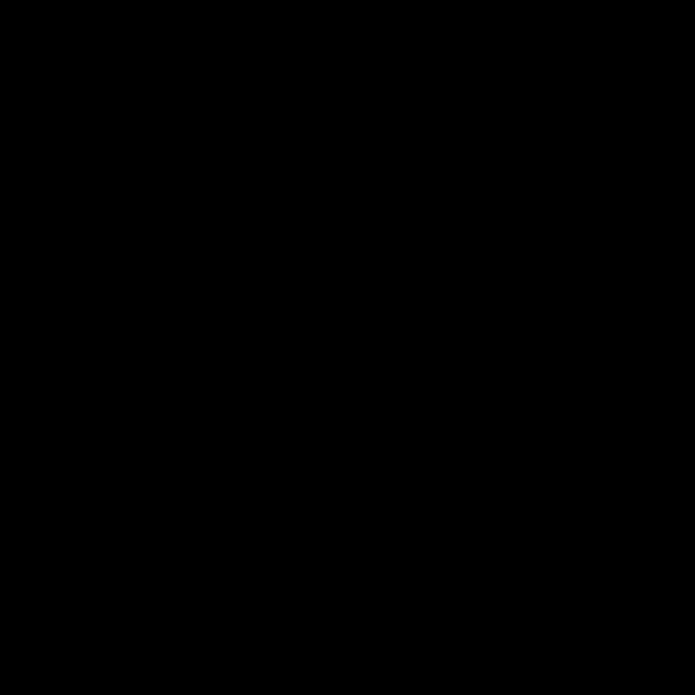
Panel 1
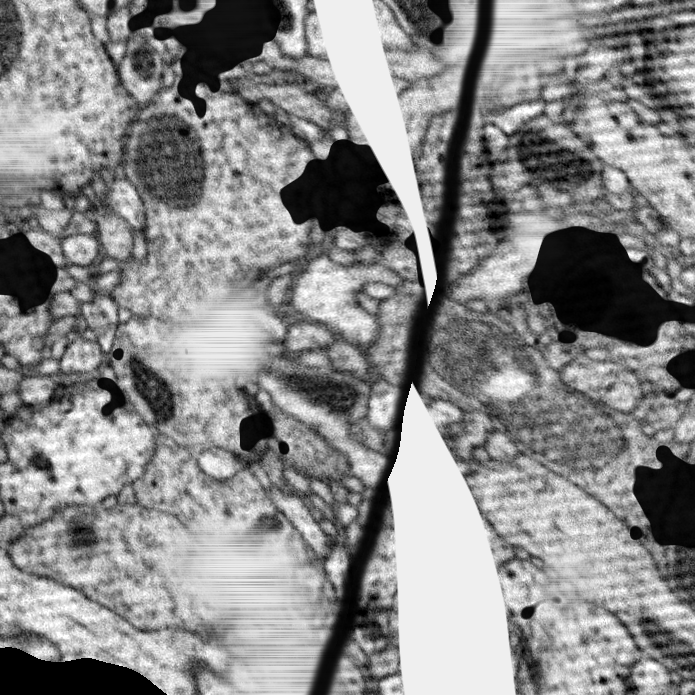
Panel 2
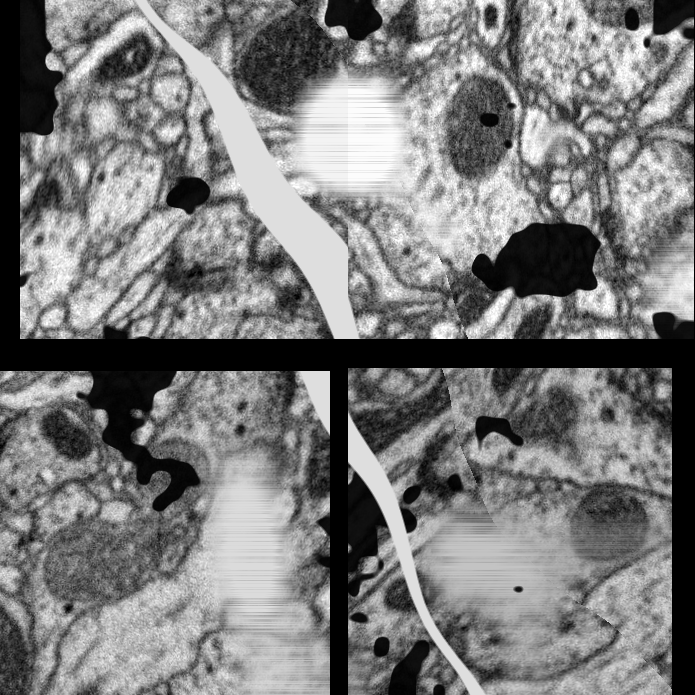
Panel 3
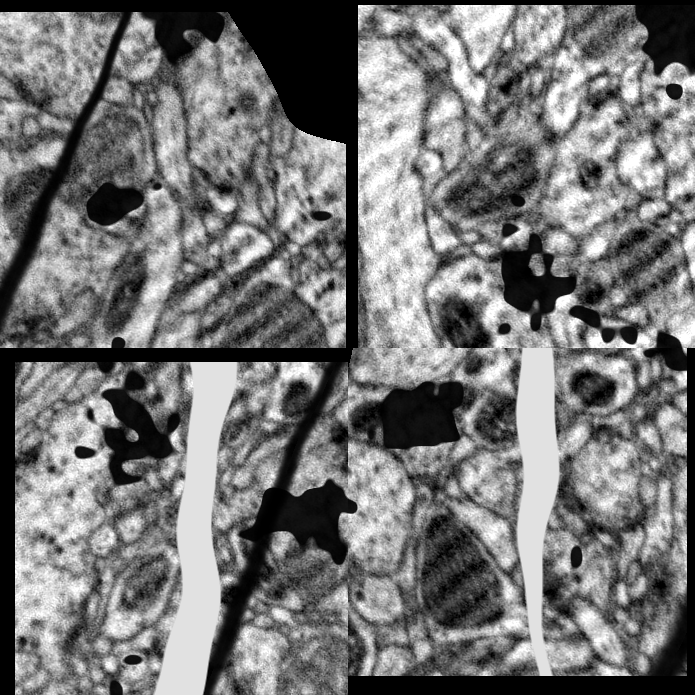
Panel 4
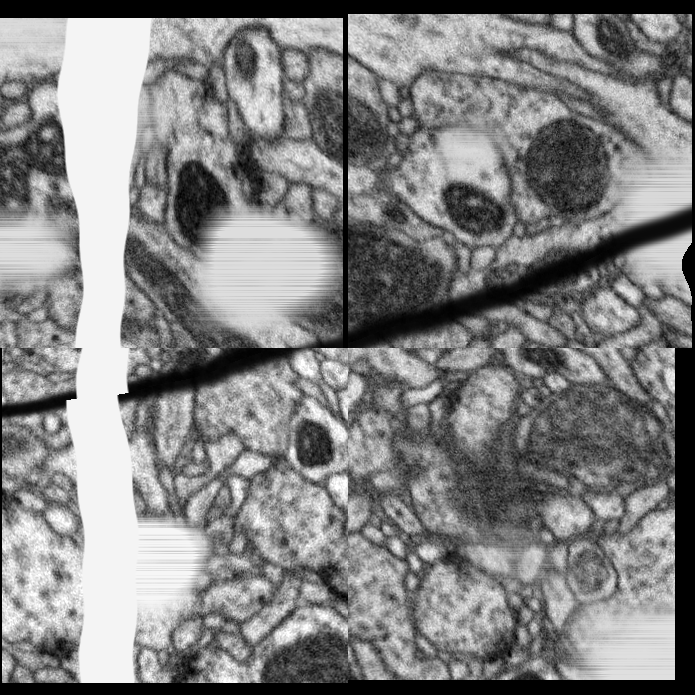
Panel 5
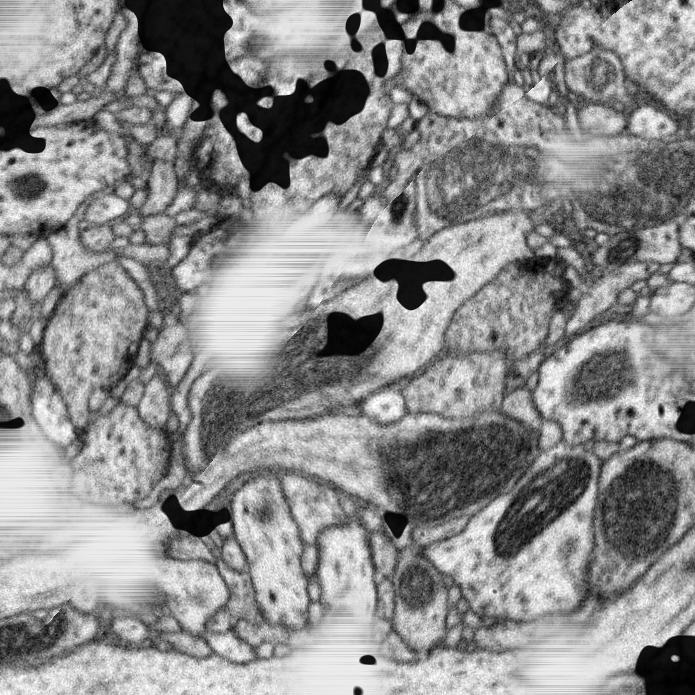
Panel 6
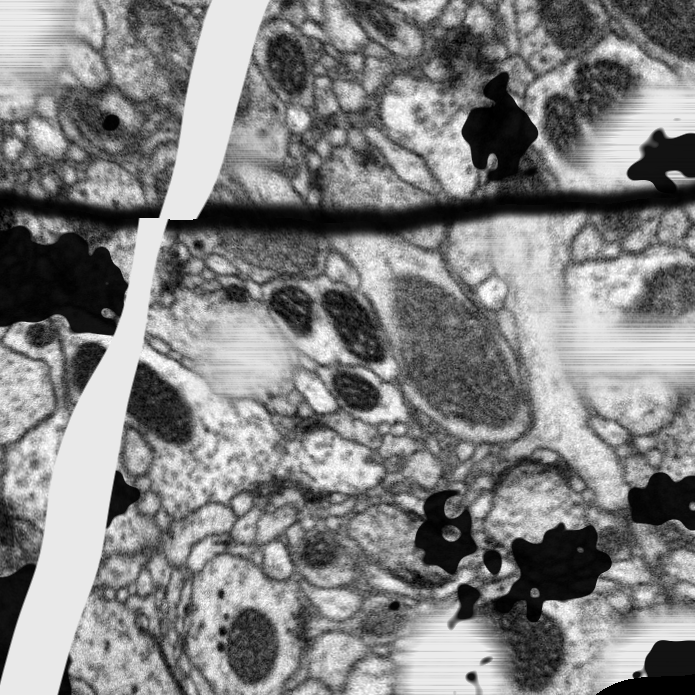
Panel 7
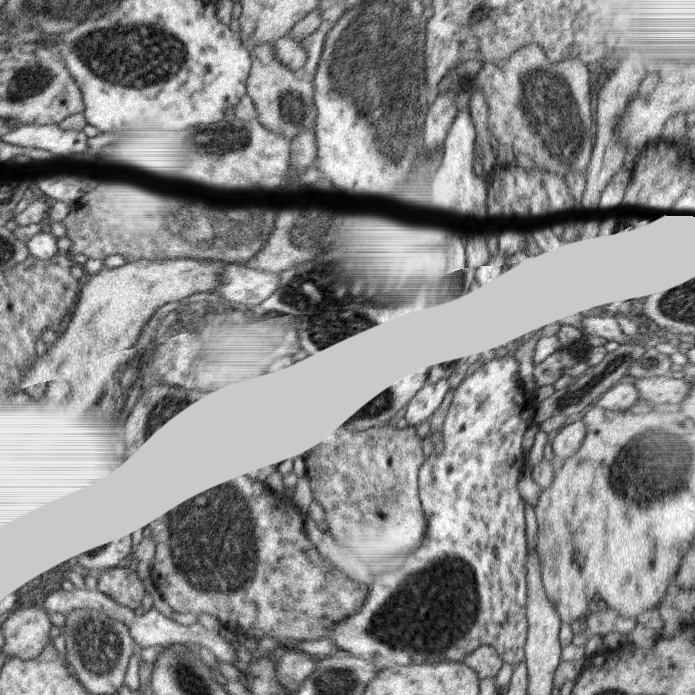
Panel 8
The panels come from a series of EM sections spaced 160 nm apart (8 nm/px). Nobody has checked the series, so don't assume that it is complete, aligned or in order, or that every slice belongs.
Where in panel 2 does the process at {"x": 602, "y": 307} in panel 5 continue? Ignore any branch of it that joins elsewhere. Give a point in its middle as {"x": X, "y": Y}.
{"x": 82, "y": 355}

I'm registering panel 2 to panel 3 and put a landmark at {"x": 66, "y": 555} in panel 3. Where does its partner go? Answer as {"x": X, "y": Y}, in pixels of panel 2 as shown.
{"x": 598, "y": 428}

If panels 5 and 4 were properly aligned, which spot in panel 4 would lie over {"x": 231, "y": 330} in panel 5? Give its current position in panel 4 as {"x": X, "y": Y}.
{"x": 378, "y": 235}

